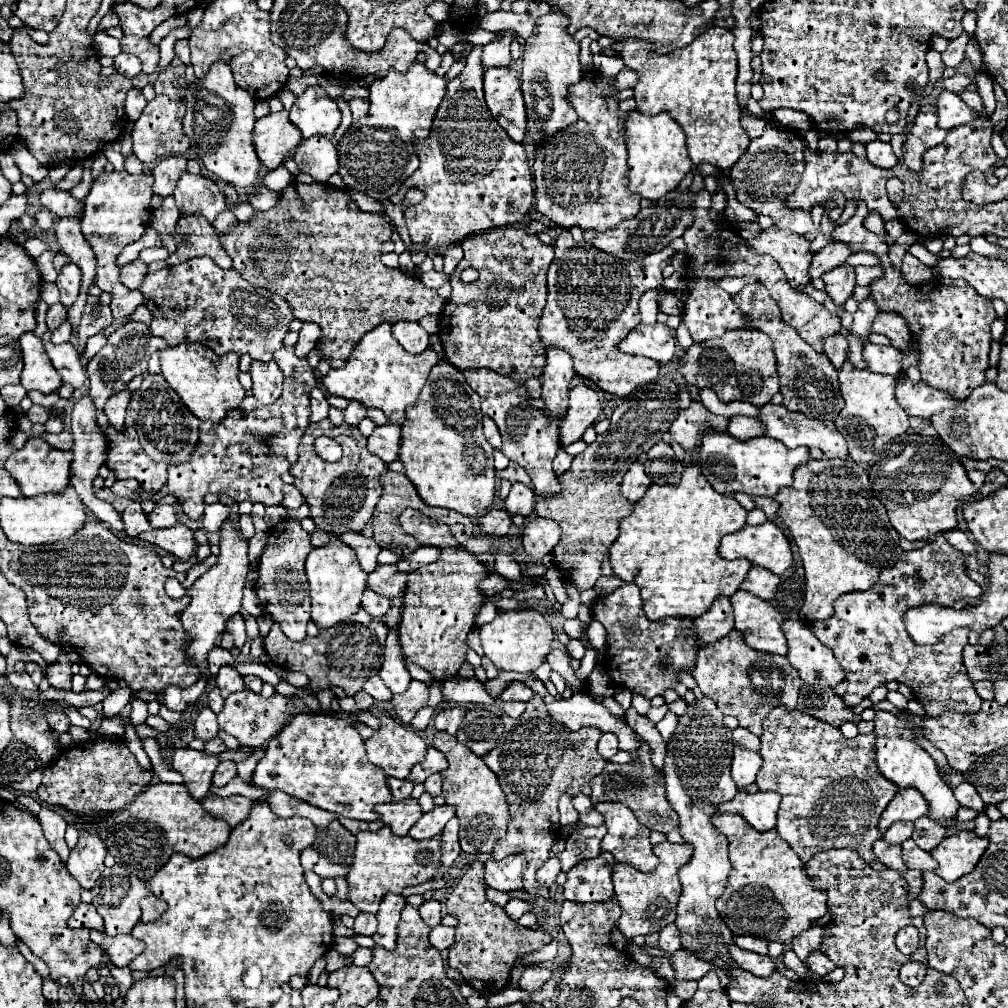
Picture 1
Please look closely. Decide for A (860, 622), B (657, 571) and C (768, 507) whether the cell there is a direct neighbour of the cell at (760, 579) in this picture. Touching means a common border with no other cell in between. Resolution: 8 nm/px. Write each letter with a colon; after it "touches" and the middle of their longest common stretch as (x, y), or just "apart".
A: apart
B: touches (744, 577)
C: apart

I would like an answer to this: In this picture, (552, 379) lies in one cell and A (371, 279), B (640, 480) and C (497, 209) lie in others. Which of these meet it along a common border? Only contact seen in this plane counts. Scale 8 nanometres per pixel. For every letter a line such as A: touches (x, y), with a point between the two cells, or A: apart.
A: apart
B: apart
C: apart

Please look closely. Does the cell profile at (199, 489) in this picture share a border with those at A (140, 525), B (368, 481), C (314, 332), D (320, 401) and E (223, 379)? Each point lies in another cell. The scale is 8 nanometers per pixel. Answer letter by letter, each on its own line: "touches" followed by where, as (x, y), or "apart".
A: apart
B: touches (298, 447)
C: touches (297, 353)
D: touches (309, 402)
E: touches (224, 416)

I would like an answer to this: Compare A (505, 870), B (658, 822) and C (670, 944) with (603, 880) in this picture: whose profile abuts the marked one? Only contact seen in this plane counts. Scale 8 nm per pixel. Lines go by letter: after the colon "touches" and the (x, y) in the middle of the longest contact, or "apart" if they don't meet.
A: apart
B: apart
C: apart

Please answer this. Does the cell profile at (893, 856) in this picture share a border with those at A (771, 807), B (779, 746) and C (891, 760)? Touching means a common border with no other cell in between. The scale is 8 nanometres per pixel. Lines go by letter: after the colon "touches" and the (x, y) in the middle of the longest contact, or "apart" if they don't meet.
A: apart
B: touches (872, 846)
C: apart

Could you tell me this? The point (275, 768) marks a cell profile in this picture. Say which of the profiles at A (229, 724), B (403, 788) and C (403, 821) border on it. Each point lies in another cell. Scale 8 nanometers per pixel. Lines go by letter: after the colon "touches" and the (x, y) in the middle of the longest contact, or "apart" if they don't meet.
A: touches (280, 731)
B: touches (389, 788)
C: touches (377, 805)

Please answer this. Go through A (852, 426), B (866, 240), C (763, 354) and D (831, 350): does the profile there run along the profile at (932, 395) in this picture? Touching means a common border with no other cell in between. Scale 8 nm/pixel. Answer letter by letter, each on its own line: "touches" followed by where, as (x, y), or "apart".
A: touches (898, 400)
B: touches (942, 390)
C: apart
D: apart

